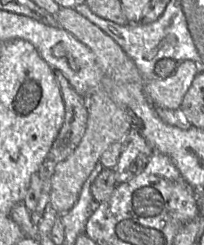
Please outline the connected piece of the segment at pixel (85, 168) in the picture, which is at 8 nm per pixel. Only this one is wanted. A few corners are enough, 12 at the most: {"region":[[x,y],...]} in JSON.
{"region":[[105,92],[88,96],[88,123],[76,150],[57,164],[49,206],[77,202],[104,151],[133,128]]}

